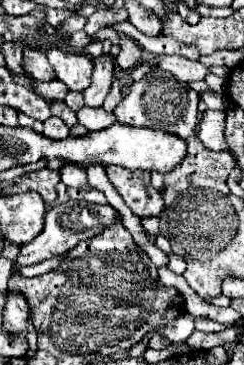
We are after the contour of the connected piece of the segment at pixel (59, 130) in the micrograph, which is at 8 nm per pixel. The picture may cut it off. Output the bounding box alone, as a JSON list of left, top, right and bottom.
[43,116,69,140]

